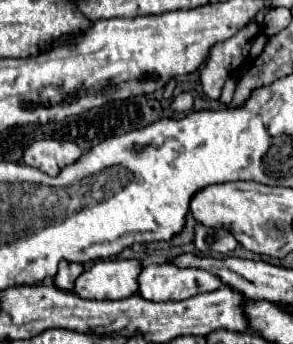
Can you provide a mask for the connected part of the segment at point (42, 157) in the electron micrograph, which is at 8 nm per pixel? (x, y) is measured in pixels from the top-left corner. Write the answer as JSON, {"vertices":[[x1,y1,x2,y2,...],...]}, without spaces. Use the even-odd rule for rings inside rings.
{"vertices":[[56,139,36,141,32,147,28,147,28,151,24,151,26,165,36,167,50,177,56,177,64,167,76,163,80,157,82,149,76,143]]}

